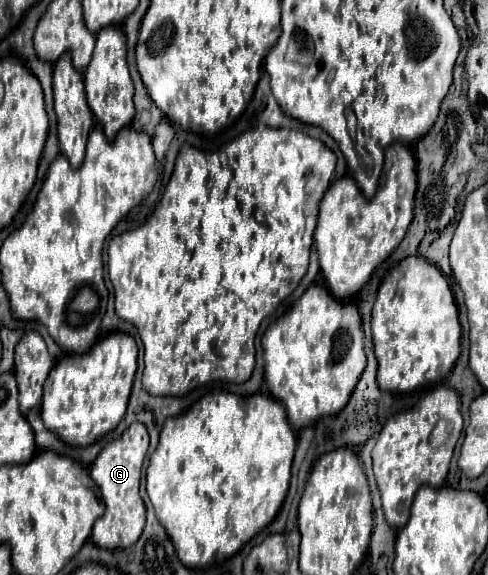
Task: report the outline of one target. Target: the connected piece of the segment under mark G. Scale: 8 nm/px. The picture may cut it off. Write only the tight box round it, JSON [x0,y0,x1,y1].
[90,421,148,549]

